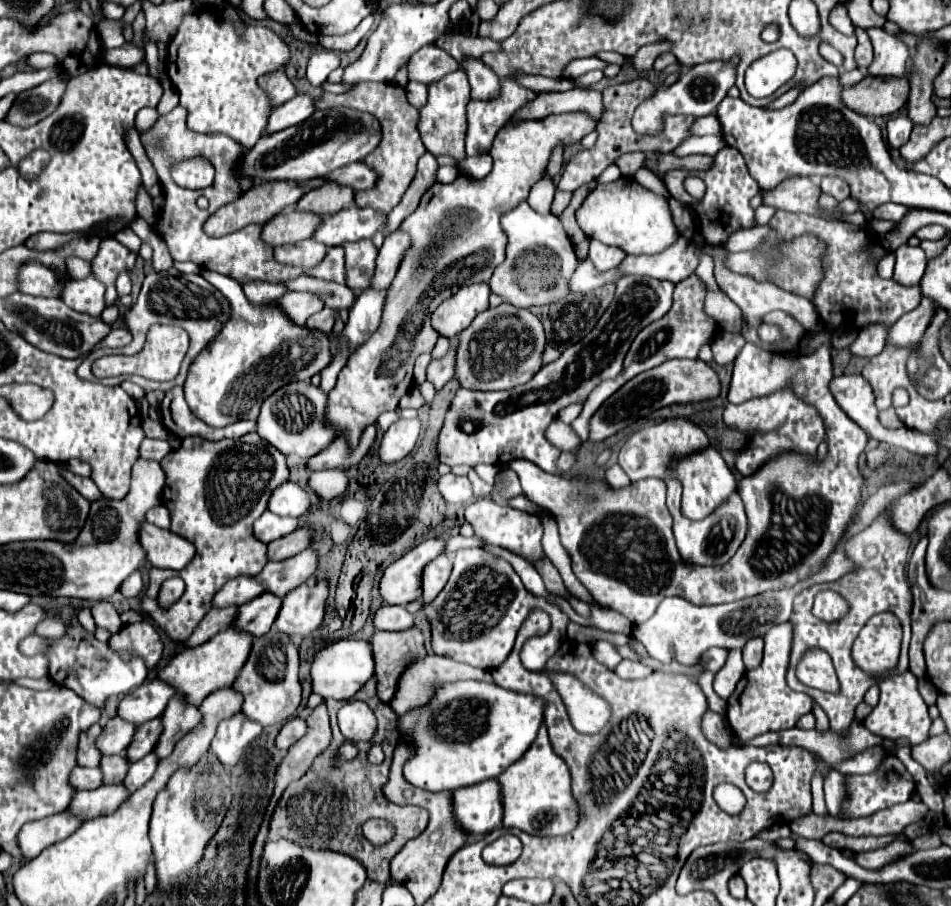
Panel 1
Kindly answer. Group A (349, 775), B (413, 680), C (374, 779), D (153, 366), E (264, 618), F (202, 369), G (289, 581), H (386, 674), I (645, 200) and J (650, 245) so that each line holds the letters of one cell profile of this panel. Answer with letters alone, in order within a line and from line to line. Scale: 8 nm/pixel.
A C
B
D
E
F
G
H
I J

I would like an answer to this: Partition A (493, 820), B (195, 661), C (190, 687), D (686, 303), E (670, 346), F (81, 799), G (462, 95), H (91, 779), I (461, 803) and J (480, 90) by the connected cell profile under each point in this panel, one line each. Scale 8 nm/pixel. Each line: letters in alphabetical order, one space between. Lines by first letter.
A I
B C
D E
F
G
H
J

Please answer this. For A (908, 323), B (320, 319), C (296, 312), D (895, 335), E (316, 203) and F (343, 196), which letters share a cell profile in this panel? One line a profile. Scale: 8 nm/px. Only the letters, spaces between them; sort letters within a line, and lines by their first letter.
A D
B
C
E F

